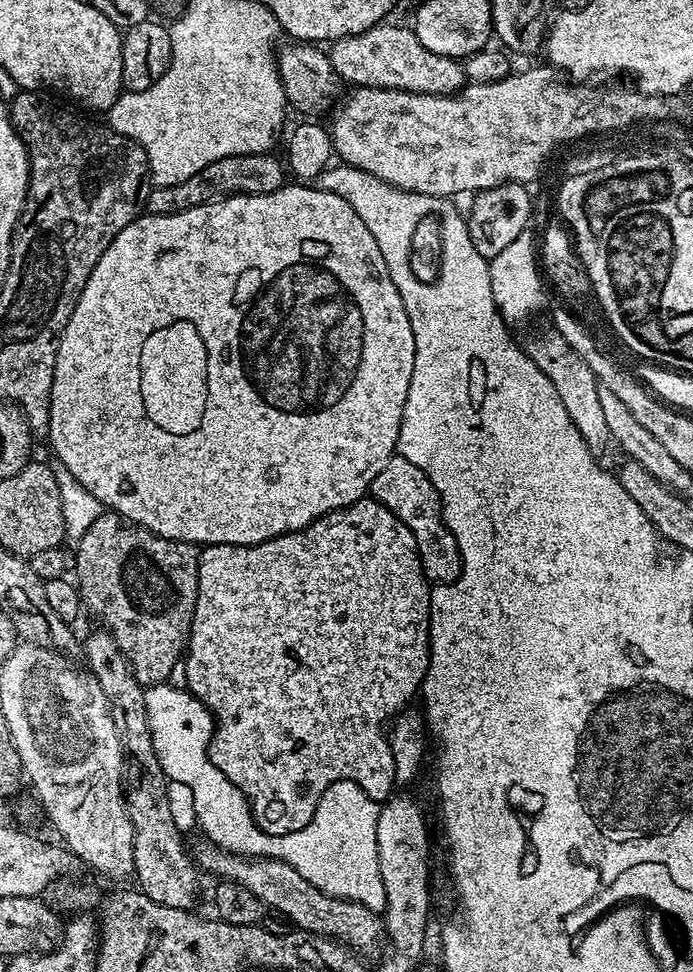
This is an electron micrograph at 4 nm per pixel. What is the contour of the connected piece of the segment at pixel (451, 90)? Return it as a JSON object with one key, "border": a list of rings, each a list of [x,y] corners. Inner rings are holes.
{"border":[[[381,22],[362,34],[343,36],[341,40],[331,41],[332,65],[343,79],[345,76],[352,81],[350,83],[361,88],[397,88],[403,92],[421,92],[435,96],[455,94],[465,87],[466,75],[463,63],[459,59],[434,54],[434,50],[426,50],[426,46],[422,46],[422,42],[411,27],[399,28],[396,24],[388,23]]]}

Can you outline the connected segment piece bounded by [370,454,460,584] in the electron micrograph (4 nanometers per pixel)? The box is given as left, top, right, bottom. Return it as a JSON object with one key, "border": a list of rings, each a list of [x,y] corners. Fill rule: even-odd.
{"border":[[[397,454],[390,458],[390,462],[386,462],[386,466],[382,466],[382,474],[378,474],[378,478],[374,478],[370,496],[371,499],[386,505],[407,528],[414,522],[414,514],[422,514],[424,516],[424,524],[426,522],[430,524],[428,530],[426,530],[428,532],[428,540],[426,542],[436,542],[436,544],[428,544],[430,550],[418,550],[420,561],[424,567],[424,574],[429,581],[436,584],[446,584],[457,580],[460,576],[460,560],[454,560],[454,550],[459,550],[459,548],[456,545],[454,534],[444,524],[442,505],[435,486],[424,484],[427,476],[427,472],[423,472],[419,464],[410,462],[406,457]],[[426,514],[428,514],[428,518],[426,518]]]}

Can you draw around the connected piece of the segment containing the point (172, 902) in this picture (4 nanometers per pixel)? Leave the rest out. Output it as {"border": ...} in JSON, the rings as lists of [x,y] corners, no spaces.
{"border":[[[99,630],[92,632],[88,637],[83,637],[82,652],[88,658],[87,667],[91,675],[95,676],[98,686],[102,686],[102,694],[106,694],[109,704],[112,705],[112,717],[114,726],[120,735],[120,744],[124,748],[126,761],[126,787],[124,789],[124,802],[127,806],[128,817],[134,826],[134,878],[139,884],[139,891],[159,905],[171,906],[175,909],[193,907],[196,895],[200,892],[200,876],[196,873],[196,864],[188,857],[188,848],[184,845],[185,837],[180,833],[171,817],[170,805],[166,803],[166,786],[168,777],[165,776],[162,766],[158,762],[158,754],[154,754],[154,738],[150,734],[150,718],[146,714],[146,688],[138,682],[126,654],[118,646],[116,637],[111,631]]]}

